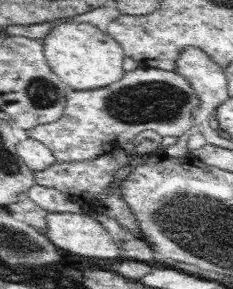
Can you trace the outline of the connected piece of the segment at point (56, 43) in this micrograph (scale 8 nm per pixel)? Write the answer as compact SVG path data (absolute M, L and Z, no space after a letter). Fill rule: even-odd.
M73 18L58 20L48 30L43 42L43 54L52 72L74 90L95 90L114 84L126 74L123 47L109 33L99 30L88 22L75 22Z

